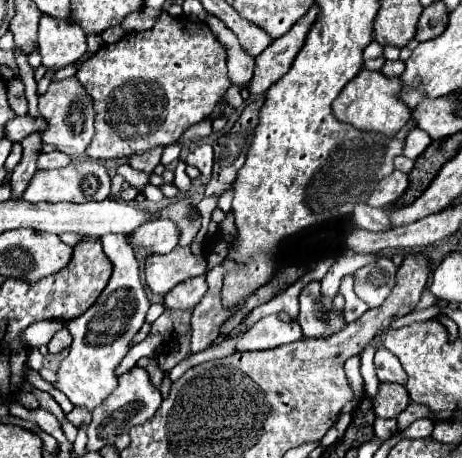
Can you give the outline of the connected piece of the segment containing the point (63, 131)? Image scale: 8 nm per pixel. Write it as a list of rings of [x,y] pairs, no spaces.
[[[76,77],[52,81],[48,91],[38,95],[38,109],[40,115],[48,121],[48,129],[42,133],[42,141],[56,145],[70,157],[84,155],[86,145],[94,135],[94,101],[86,89],[82,89],[82,83]]]

